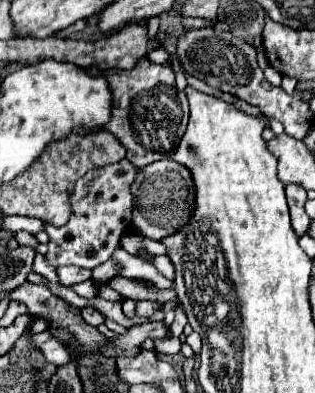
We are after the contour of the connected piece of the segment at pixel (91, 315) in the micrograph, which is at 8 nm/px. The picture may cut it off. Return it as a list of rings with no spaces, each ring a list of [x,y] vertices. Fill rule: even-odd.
[[[92,307],[82,308],[81,314],[84,316],[84,322],[86,322],[86,324],[90,324],[90,326],[94,326],[94,328],[96,328],[96,326],[102,326],[102,324],[104,324],[104,320],[106,320],[100,312]]]

